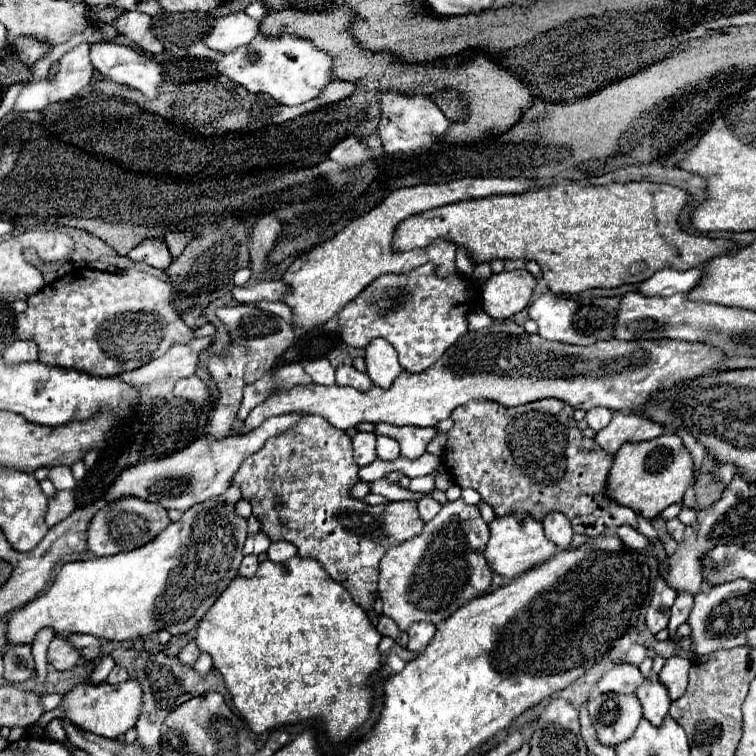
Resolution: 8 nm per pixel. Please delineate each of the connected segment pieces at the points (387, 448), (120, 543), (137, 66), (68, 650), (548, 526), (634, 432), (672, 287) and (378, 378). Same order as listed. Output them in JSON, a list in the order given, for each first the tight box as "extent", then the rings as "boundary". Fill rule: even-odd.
[{"extent":[377,435,399,461],"boundary":[[[379,435],[377,441],[377,455],[383,461],[395,461],[399,457],[399,443],[393,437],[387,435]]]},{"extent":[87,497,171,557],"boundary":[[[121,497],[117,501],[107,503],[89,521],[87,551],[93,553],[95,557],[103,557],[103,555],[115,555],[115,553],[137,549],[139,545],[145,545],[157,533],[161,533],[169,523],[171,521],[167,517],[167,511],[159,503],[151,503],[139,497]]]},{"extent":[89,43,163,101],"boundary":[[[93,43],[89,45],[89,57],[93,67],[105,79],[139,89],[147,97],[147,101],[157,99],[159,87],[163,85],[159,63],[127,45],[117,43]]]},{"extent":[47,639,79,671],"boundary":[[[53,639],[51,645],[49,645],[49,651],[47,651],[47,659],[49,663],[59,669],[59,671],[67,671],[67,669],[73,669],[75,663],[79,661],[79,653],[75,653],[75,649],[63,641],[63,639]]]},{"extent":[543,513,573,549],"boundary":[[[547,513],[543,517],[543,527],[545,527],[545,535],[559,547],[559,549],[567,549],[573,537],[573,529],[571,523],[567,521],[567,517],[563,513]]]},{"extent":[595,413,663,453],"boundary":[[[613,413],[613,419],[611,423],[601,429],[595,437],[595,441],[609,453],[617,453],[617,449],[627,443],[627,441],[649,441],[649,439],[655,439],[659,435],[663,435],[663,425],[645,417],[645,415],[639,415],[639,413]]]},{"extent":[637,267,703,297],"boundary":[[[703,267],[689,269],[689,271],[675,271],[675,269],[663,269],[655,273],[651,279],[637,285],[637,291],[645,297],[671,297],[675,293],[685,293],[699,281],[699,273]]]},{"extent":[365,339,403,389],"boundary":[[[373,339],[365,347],[365,363],[371,381],[383,389],[391,387],[393,379],[403,371],[397,361],[395,349],[383,339]]]}]

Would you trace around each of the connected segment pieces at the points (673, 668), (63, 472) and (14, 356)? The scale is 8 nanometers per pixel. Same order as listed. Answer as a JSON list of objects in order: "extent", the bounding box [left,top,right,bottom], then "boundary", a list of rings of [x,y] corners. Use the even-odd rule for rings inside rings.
[{"extent":[659,655,691,699],"boundary":[[[673,655],[673,657],[665,659],[665,665],[659,673],[659,681],[667,687],[671,699],[677,699],[687,689],[689,667],[691,667],[691,661],[685,657]]]},{"extent":[47,465,77,491],"boundary":[[[55,465],[49,471],[49,477],[47,479],[55,485],[57,491],[61,491],[61,489],[75,489],[75,485],[77,485],[77,481],[73,479],[71,469],[67,465]]]},{"extent":[3,341,37,363],"boundary":[[[13,341],[5,353],[3,359],[7,363],[25,363],[25,361],[35,361],[37,359],[37,345],[35,341]]]}]

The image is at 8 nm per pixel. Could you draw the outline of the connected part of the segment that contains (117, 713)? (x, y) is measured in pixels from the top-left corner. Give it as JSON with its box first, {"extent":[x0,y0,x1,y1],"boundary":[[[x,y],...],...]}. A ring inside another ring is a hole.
{"extent":[35,677,143,739],"boundary":[[[135,677],[123,681],[123,683],[81,683],[77,687],[73,687],[53,711],[45,712],[35,723],[35,727],[45,727],[52,719],[60,717],[60,712],[69,717],[77,727],[91,731],[95,735],[107,737],[107,739],[115,739],[121,733],[127,733],[139,719],[143,707],[143,689],[139,685],[139,681]]]}

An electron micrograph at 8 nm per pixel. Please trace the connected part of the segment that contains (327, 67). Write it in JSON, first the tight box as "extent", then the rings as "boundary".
{"extent":[217,33,337,105],"boundary":[[[281,33],[279,37],[257,35],[241,49],[225,53],[217,61],[217,71],[251,93],[265,93],[283,105],[301,105],[319,97],[329,83],[337,81],[331,59],[331,53],[317,49],[309,39],[303,37],[289,33]]]}

